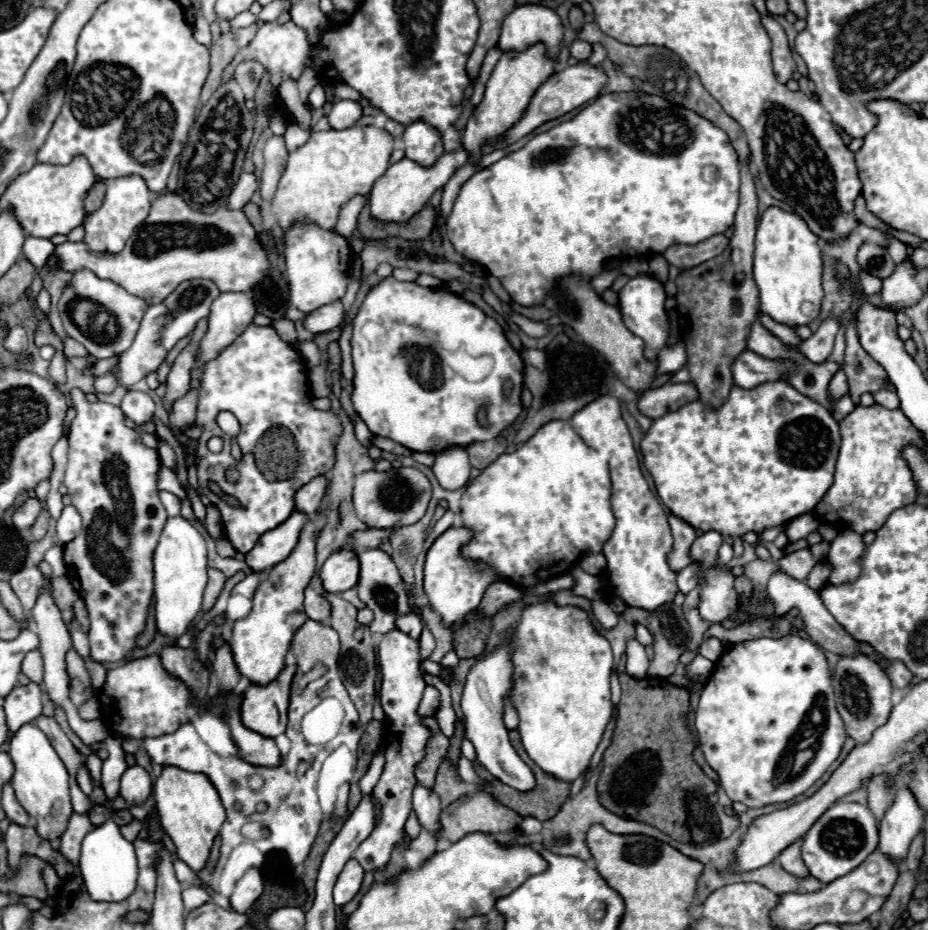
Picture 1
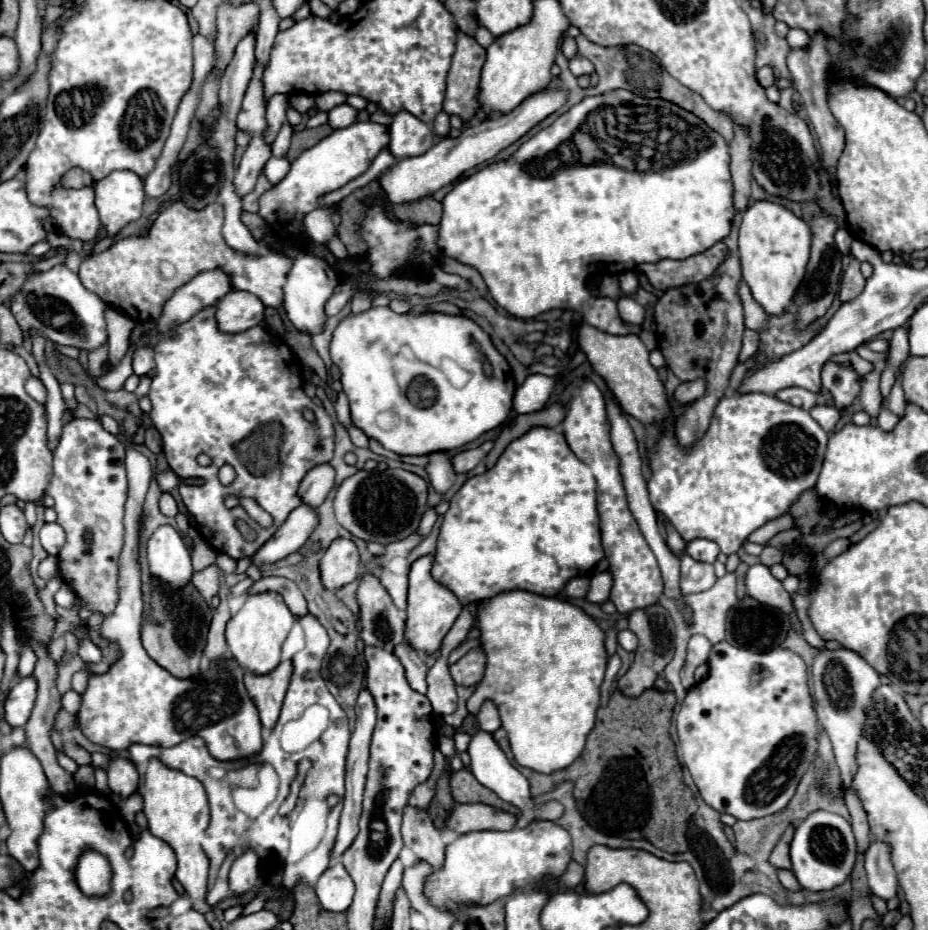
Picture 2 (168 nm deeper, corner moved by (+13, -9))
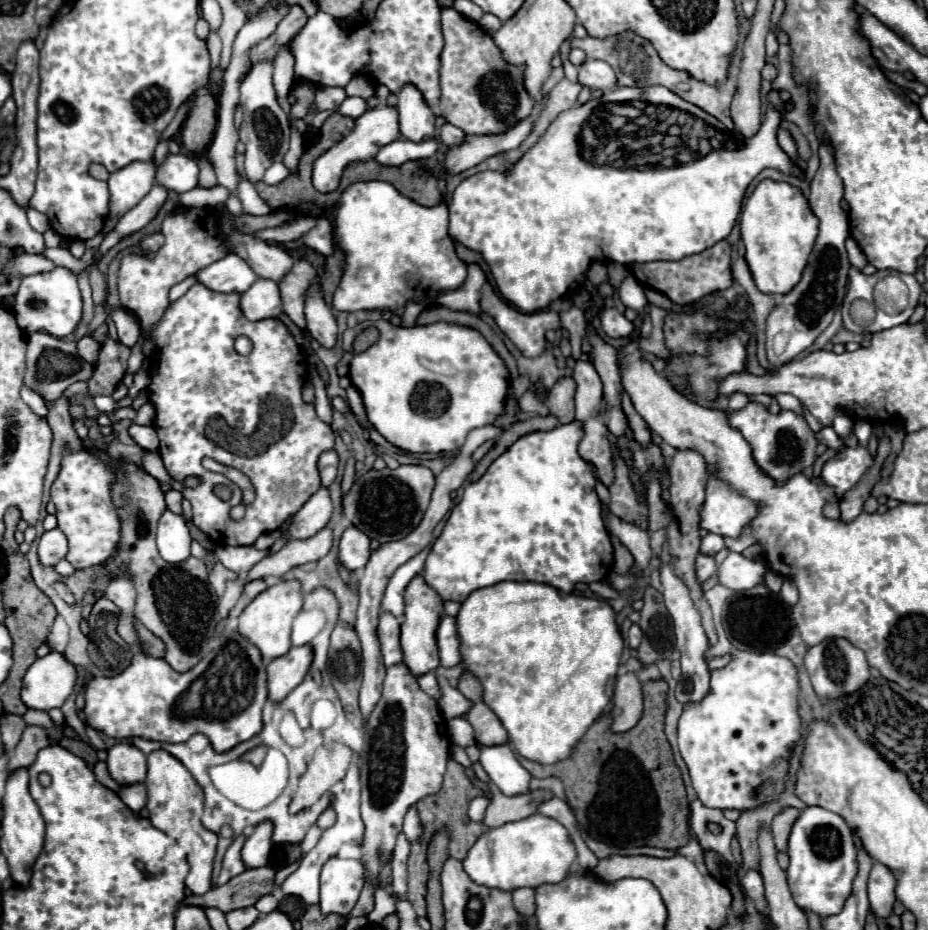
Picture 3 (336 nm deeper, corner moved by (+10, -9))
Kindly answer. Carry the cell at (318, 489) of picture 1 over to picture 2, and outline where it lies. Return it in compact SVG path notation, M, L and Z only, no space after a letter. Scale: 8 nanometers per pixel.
M319 464L311 468L311 472L307 472L307 476L299 486L301 500L315 508L323 504L323 500L333 488L333 478L335 478L335 470L331 468L331 464Z

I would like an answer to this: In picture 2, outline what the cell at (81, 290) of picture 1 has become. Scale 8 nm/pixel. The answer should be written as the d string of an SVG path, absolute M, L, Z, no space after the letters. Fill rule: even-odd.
M53 266L47 272L35 272L31 276L31 280L27 280L27 284L23 284L23 288L11 298L11 312L17 318L21 330L37 330L41 336L49 338L55 344L61 346L75 346L79 350L95 350L97 346L101 346L107 340L107 328L105 328L105 308L107 304L93 292L89 292L79 276L75 272L71 272L67 266ZM57 302L63 302L75 316L77 328L75 330L57 330L49 324L49 314L51 312L59 312L57 310Z

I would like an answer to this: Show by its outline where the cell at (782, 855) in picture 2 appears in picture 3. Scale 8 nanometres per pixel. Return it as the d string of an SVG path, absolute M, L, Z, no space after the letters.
M786 808L784 812L780 812L780 814L774 818L770 832L772 832L772 836L774 836L774 846L776 846L778 852L786 852L786 850L788 850L788 836L790 836L790 832L792 832L792 826L794 826L798 814L800 814L800 810L796 810L796 808Z

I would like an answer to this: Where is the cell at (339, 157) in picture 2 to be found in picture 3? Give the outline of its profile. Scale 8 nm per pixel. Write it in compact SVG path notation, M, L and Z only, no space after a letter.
M382 106L382 108L372 108L366 110L358 120L356 126L350 134L346 134L336 146L332 146L330 150L326 150L322 156L316 158L314 168L312 168L312 184L318 192L334 192L340 186L340 178L342 172L348 164L352 162L366 162L376 158L378 150L390 142L394 142L400 136L398 132L398 112L394 112L394 108L390 106Z

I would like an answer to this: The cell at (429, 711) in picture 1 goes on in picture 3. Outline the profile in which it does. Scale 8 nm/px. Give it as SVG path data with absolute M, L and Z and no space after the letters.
M434 670L418 676L418 684L420 684L420 688L422 688L426 694L430 694L432 698L438 698L438 682L436 682Z

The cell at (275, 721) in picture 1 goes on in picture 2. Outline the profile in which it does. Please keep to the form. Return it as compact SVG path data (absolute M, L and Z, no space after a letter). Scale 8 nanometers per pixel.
M291 660L281 662L275 670L267 672L267 676L251 676L251 672L245 674L245 686L249 690L249 696L259 708L261 724L267 728L273 728L279 718L283 698L291 682L291 674L293 674Z

